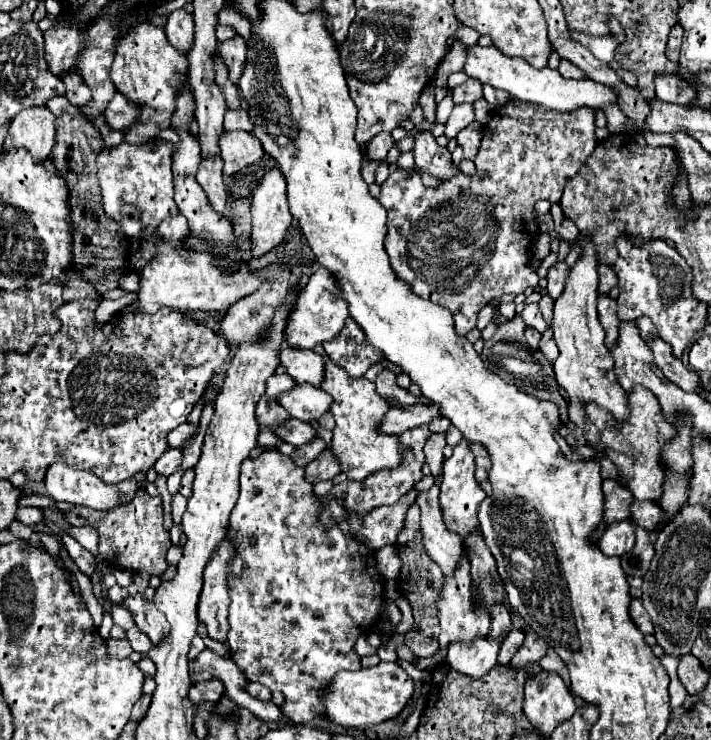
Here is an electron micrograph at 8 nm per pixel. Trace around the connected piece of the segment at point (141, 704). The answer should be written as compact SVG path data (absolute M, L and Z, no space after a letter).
M142 694L142 698L132 708L132 720L142 720L144 718L144 714L146 714L146 710L150 706L150 698L152 698L150 694Z

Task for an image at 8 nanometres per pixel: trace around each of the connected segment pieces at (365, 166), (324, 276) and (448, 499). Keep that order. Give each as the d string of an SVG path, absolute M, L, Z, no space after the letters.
M364 150L362 160L362 178L366 180L366 184L372 184L372 182L374 182L374 172L376 172L378 166L380 166L380 162L370 162L370 160L366 158L366 150Z
M318 268L310 278L300 296L296 298L292 306L292 314L284 328L284 338L288 346L298 350L312 350L316 344L322 344L326 340L332 340L344 326L344 320L348 318L346 302L340 296L340 290L336 286L336 280L328 274L326 268Z
M462 440L454 448L454 454L448 460L444 460L444 474L442 474L444 478L442 478L442 484L440 484L440 506L442 506L442 516L444 516L444 522L446 522L446 528L450 532L458 534L462 538L462 542L480 528L478 506L486 498L484 490L480 488L480 484L474 478L474 456L472 456L468 444L470 442Z

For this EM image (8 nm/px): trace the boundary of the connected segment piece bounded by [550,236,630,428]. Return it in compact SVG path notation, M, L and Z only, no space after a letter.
M578 236L578 242L582 244L582 256L578 258L576 266L570 272L570 280L566 284L564 294L554 304L554 320L550 324L554 332L554 340L560 348L562 356L562 388L570 394L570 408L568 418L578 428L584 426L586 414L582 408L584 402L594 402L600 408L606 408L614 414L616 420L626 420L630 416L626 392L620 388L614 376L614 360L605 345L605 332L596 314L596 300L598 300L598 256L594 250L594 244L588 238Z

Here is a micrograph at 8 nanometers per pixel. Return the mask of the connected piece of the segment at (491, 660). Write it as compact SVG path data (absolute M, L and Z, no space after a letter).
M486 636L478 638L478 642L454 642L454 646L448 646L446 662L458 672L480 678L496 666L502 640L504 636L496 640L490 640Z

